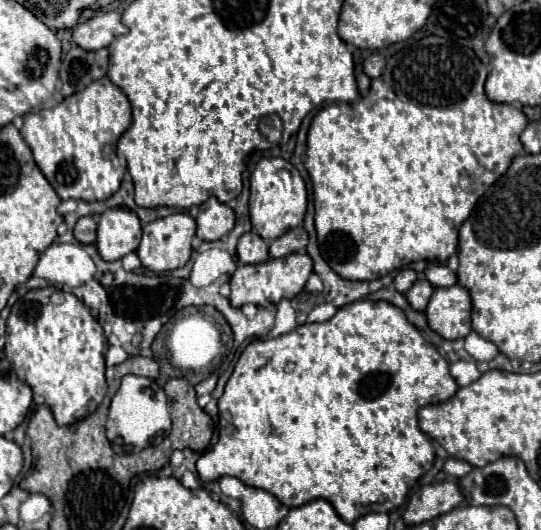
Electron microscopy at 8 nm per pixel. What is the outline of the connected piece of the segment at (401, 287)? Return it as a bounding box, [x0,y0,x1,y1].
[393,269,417,293]

